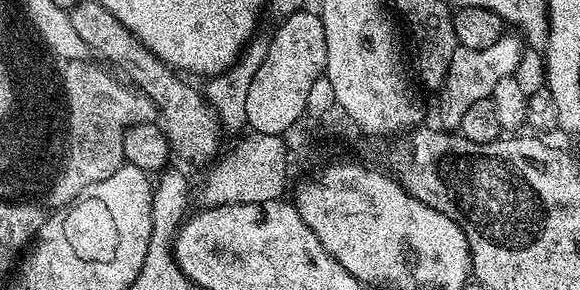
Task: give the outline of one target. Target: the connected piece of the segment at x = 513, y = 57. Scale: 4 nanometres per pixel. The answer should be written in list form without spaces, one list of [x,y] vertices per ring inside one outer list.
[[[517,35],[501,37],[499,43],[495,43],[495,47],[483,47],[483,51],[471,51],[458,47],[455,55],[451,55],[449,74],[445,84],[439,90],[442,121],[440,124],[449,131],[460,130],[467,107],[471,107],[471,103],[477,102],[478,99],[492,97],[502,77],[511,77],[516,74],[522,52],[523,41]]]

